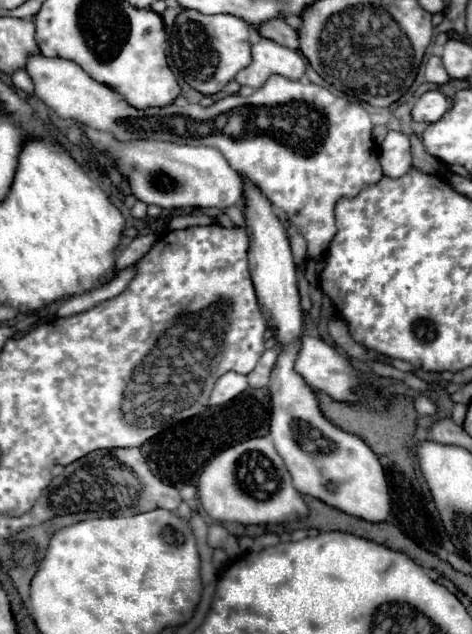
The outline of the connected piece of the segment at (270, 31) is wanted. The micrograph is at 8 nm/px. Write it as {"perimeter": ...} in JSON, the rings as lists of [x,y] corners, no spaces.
{"perimeter":[[[275,19],[275,21],[269,21],[265,23],[259,33],[283,47],[289,47],[289,49],[299,49],[299,35],[295,29],[291,29],[285,21],[281,19]]]}

